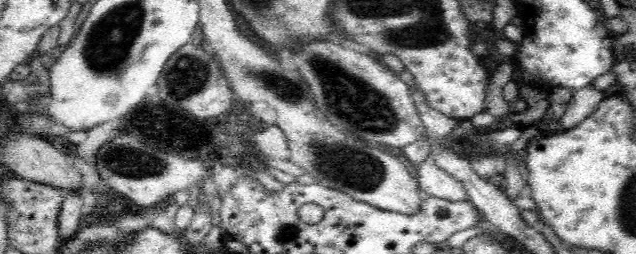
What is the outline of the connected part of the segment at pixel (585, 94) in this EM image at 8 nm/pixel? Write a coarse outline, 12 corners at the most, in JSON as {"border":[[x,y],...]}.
{"border":[[592,84],[574,91],[562,129],[586,120],[597,110],[602,91]]}

